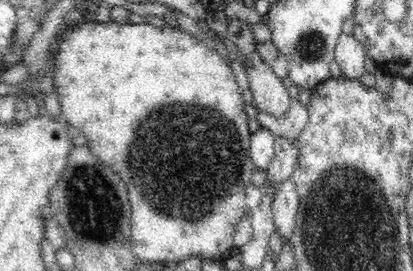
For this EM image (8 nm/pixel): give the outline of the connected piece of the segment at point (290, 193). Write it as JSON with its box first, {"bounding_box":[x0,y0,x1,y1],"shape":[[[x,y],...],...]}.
{"bounding_box":[271,178,299,238],"shape":[[[291,178],[275,186],[275,196],[271,202],[274,227],[281,238],[289,238],[294,230],[299,204],[298,192]]]}

